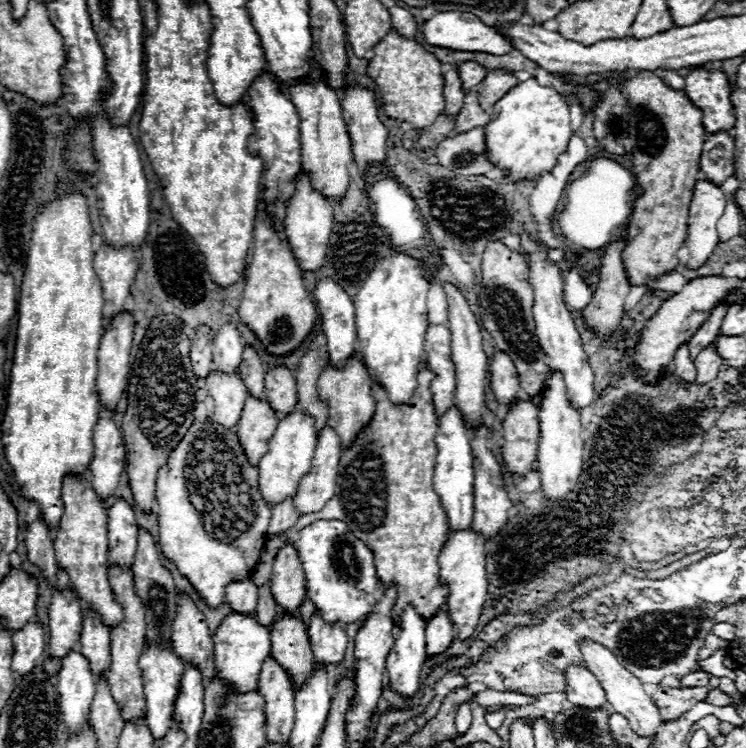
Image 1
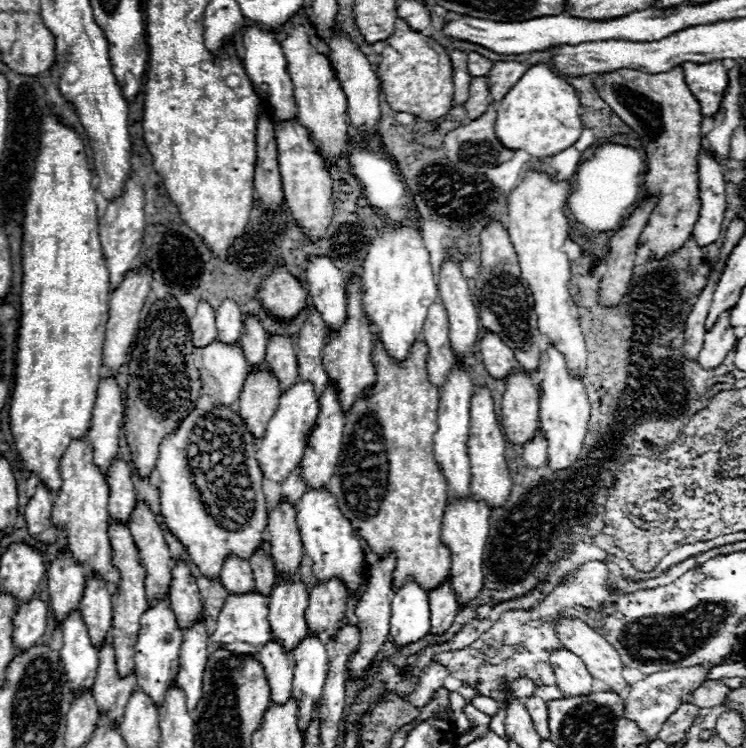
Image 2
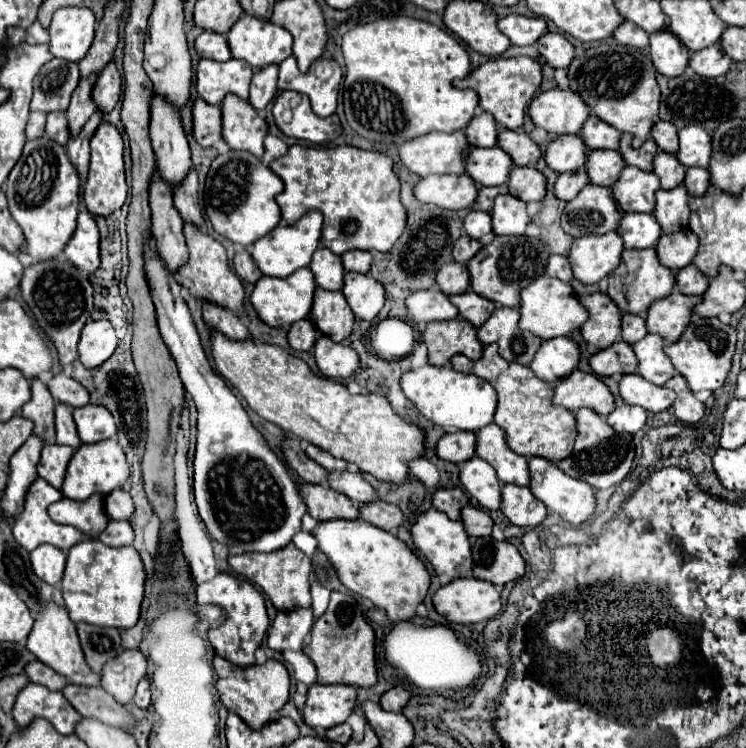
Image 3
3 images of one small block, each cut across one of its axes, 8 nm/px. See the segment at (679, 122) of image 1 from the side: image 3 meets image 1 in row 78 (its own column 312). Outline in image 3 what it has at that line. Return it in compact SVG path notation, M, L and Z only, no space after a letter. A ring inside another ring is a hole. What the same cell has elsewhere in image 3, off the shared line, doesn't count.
M332 592L330 606L314 622L304 652L314 662L320 684L348 684L354 688L370 688L376 684L374 630L364 620L358 602L348 594Z

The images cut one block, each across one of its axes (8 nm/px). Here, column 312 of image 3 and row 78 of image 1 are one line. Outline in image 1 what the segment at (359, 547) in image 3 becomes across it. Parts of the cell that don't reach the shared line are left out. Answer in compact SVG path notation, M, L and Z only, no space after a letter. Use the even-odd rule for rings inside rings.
M528 78L516 84L492 108L492 122L486 126L486 152L490 160L498 168L508 168L516 180L552 170L572 136L566 98L550 86L540 86L536 78Z

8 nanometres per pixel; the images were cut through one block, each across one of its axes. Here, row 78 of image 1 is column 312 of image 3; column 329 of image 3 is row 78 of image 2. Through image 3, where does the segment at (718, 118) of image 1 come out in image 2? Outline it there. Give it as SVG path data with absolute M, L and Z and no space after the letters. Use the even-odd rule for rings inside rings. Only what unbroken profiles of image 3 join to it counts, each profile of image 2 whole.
M718 60L706 64L688 62L682 66L682 70L690 92L702 106L702 116L714 118L714 114L720 110L724 92L728 88L728 70Z

